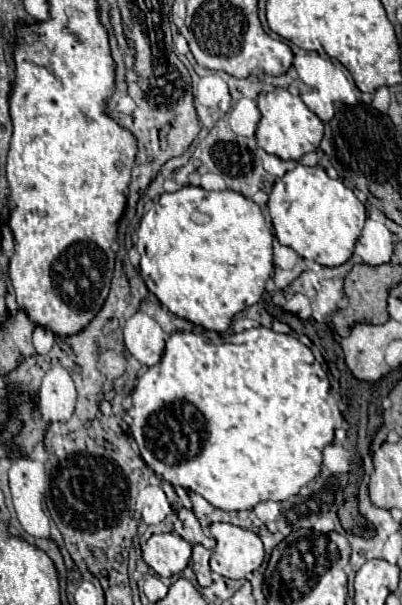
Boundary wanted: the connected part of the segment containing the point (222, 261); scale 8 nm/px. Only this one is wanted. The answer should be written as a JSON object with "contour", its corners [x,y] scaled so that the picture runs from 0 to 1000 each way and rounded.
{"contour":[[[455,309],[435,319],[405,319],[396,326],[396,332],[381,339],[381,345],[371,345],[356,359],[351,359],[351,369],[346,369],[346,379],[341,379],[341,415],[351,421],[351,458],[366,471],[366,478],[400,498],[400,504],[410,504],[430,521],[450,524],[450,527],[465,527],[485,537],[500,537],[505,544],[520,544],[520,547],[560,547],[575,534],[575,527],[600,517],[609,507],[639,501],[659,481],[659,468],[679,448],[679,372],[674,365],[659,359],[659,352],[619,329],[609,329],[600,319],[585,319],[585,316],[510,316],[505,309]]]}

